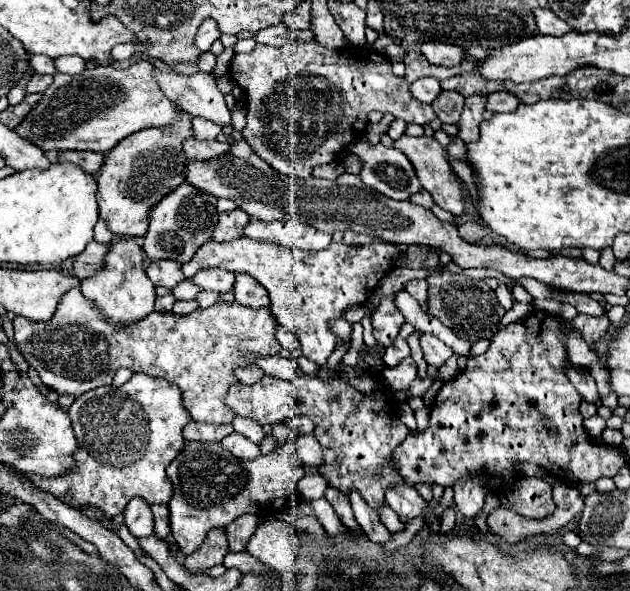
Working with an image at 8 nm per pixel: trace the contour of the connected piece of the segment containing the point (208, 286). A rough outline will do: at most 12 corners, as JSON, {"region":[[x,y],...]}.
{"region":[[200,269],[192,281],[206,291],[232,291],[234,273]]}

